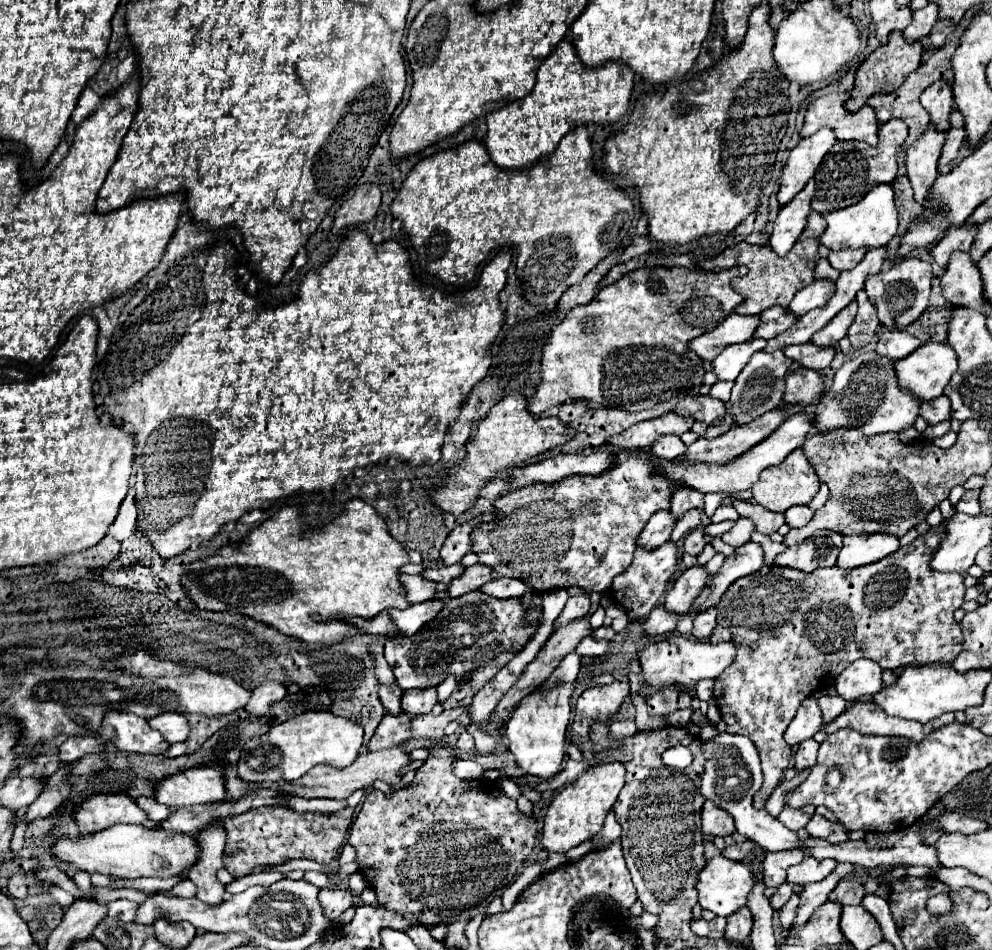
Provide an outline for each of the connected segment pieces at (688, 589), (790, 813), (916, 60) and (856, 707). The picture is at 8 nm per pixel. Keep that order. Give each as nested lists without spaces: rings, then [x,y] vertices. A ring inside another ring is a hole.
[[[694,564],[692,568],[684,570],[678,576],[678,580],[674,582],[672,590],[666,594],[664,606],[672,612],[688,610],[692,600],[696,598],[696,594],[704,588],[708,576],[710,576],[710,572],[706,570],[706,566],[700,566],[700,564]]]
[[[811,804],[798,809],[788,808],[785,805],[778,818],[780,818],[782,824],[786,824],[786,828],[796,832],[796,830],[800,830],[800,828],[804,828],[808,824],[808,820],[814,816],[815,810],[816,807]]]
[[[892,32],[892,36],[888,38],[888,44],[876,48],[858,68],[856,72],[856,84],[854,90],[850,92],[850,100],[854,100],[858,106],[864,106],[868,102],[868,98],[872,98],[874,94],[884,94],[884,92],[892,92],[896,88],[900,88],[904,84],[904,80],[908,78],[910,72],[914,72],[916,68],[920,68],[920,56],[922,56],[922,46],[916,44],[908,44],[902,38],[902,32]]]
[[[850,702],[848,708],[830,724],[824,726],[826,734],[832,734],[840,728],[852,728],[860,734],[874,734],[874,736],[900,736],[910,740],[924,740],[930,736],[932,730],[940,728],[940,724],[948,724],[946,718],[954,718],[954,714],[944,714],[930,724],[920,724],[916,720],[904,720],[896,716],[888,716],[878,704],[874,702]]]

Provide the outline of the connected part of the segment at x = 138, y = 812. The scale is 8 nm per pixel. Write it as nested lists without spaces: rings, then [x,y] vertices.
[[[100,794],[88,798],[74,816],[82,834],[96,834],[114,824],[142,824],[146,812],[124,794]]]

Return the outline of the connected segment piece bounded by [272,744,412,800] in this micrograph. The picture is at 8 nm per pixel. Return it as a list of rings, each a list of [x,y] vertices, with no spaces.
[[[402,744],[388,748],[388,750],[380,750],[380,752],[362,752],[350,766],[346,768],[332,768],[332,766],[316,766],[312,768],[312,772],[308,772],[308,776],[302,776],[300,780],[294,782],[278,782],[272,784],[272,788],[292,794],[292,796],[302,796],[302,798],[348,798],[354,790],[362,788],[370,788],[376,780],[386,782],[388,786],[392,784],[400,784],[400,772],[412,762],[410,754],[402,750]]]

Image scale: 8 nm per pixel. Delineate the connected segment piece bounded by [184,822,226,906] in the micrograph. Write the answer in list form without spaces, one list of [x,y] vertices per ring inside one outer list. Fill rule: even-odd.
[[[214,822],[200,830],[196,834],[196,840],[200,842],[200,858],[194,868],[184,872],[188,880],[196,884],[196,898],[210,904],[220,906],[222,896],[226,892],[226,886],[218,882],[216,872],[222,868],[222,852],[226,842],[226,832],[222,828],[222,822]]]

